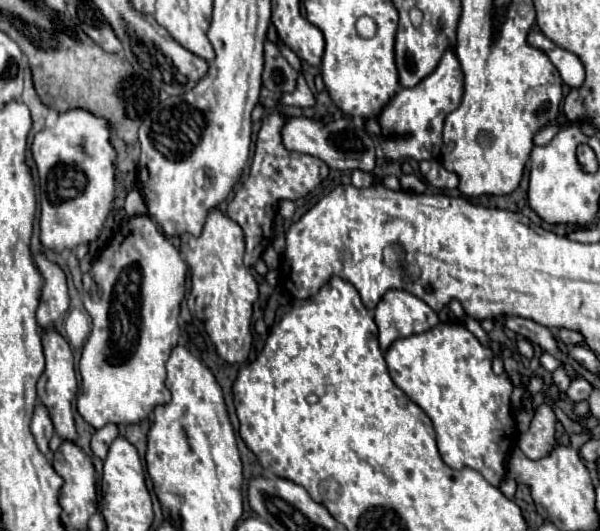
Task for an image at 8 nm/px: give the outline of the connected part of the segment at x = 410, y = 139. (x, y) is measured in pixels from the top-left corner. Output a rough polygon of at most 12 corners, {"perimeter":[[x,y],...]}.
{"perimeter":[[448,49],[416,87],[400,89],[378,121],[384,155],[434,159],[442,123],[460,105],[460,63]]}

